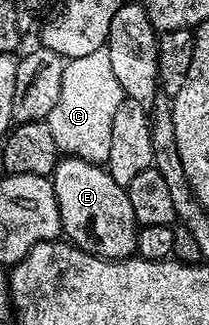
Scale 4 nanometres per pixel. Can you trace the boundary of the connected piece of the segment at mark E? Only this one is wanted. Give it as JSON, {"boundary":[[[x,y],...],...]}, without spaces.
{"boundary":[[[63,157],[52,175],[56,200],[60,208],[62,234],[73,245],[100,258],[121,260],[136,251],[140,229],[126,187],[112,180],[109,170],[79,158]]]}

